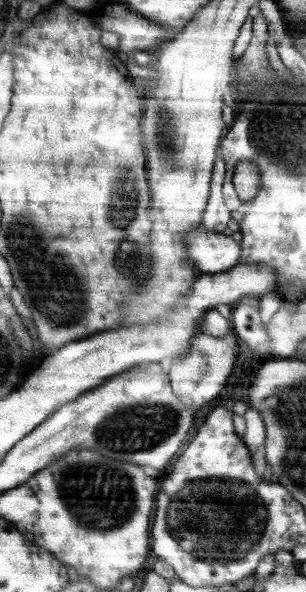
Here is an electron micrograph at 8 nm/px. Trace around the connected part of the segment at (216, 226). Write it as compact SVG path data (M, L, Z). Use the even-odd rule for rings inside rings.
M219 155L215 159L213 180L210 186L210 202L206 208L206 216L203 217L202 227L209 231L222 233L228 226L232 225L233 218L229 208L225 204L222 190L226 177L226 165L223 157Z

